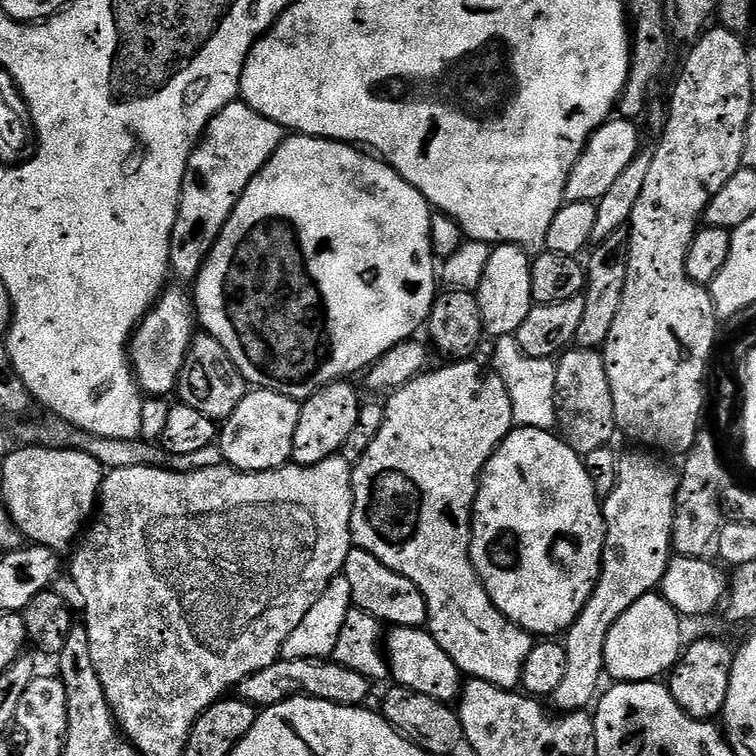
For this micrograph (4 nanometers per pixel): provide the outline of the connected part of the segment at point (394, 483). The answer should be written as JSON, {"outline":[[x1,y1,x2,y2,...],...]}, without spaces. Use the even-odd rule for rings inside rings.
{"outline":[[469,358,449,363,449,368,433,367,387,397,382,430,352,470,350,530,355,547,374,554,378,562,418,586,428,607,426,627,434,642,454,658,460,673,516,690,521,687,522,666,530,658,534,637,494,606,472,565,472,503,486,462,514,427,512,407,500,375,476,362]]}

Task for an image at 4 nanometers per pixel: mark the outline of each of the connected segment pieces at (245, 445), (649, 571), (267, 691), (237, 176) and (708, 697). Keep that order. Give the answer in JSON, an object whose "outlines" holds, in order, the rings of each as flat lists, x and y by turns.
{"outlines":[[[257,387,249,390,242,398,242,402,238,402,234,414,230,414,219,429,218,446,224,455,224,463,229,468,238,469,239,472,265,472,289,463,292,459,294,430,298,427,300,406,301,401,290,398,286,394,278,394,274,390]],[[636,450,640,452,623,453,620,456,620,465,618,466,618,478,614,490,610,490,610,494,603,497,602,507,604,510,604,553,602,554,602,566,600,567,600,577,594,586,594,590,590,594,590,598,586,602,586,606,582,610,582,614,578,614,578,618,569,626,566,635,563,637,562,643,566,650,566,674,562,677,562,682,558,686,554,697,556,703,555,711,563,714,565,712,583,712,597,699,598,693,601,691,600,679,605,679,606,669,604,667,604,655,606,654,606,638,610,638,610,626,614,626,614,622,618,622,618,618,622,618,622,614,626,614,626,610,630,610,630,606,634,606,634,602,638,602,638,598,643,596,651,596,659,589,662,578,666,574,666,566,674,555,672,551,672,523,674,522,674,514,676,513,676,485,678,483,677,473,671,472,666,465,655,455,649,454,644,450]],[[281,658,266,666,266,670,258,670,244,679,238,686,238,696,239,699,253,704,257,710,269,708,278,702,286,702,291,696,299,695,358,708,367,701,364,699,371,694,372,688,373,681,336,663,332,658,296,658,293,661]],[[233,102,214,114,188,159,182,182,178,218,170,242,170,272,175,279,177,276,192,282,199,276,222,226,226,226,234,206,238,206,238,198,242,198,246,186,270,162,285,138,282,125,258,114,249,104]],[[696,640,681,651,666,687,690,718,712,722,723,713,726,694,730,694,733,659,734,648,724,640]]]}

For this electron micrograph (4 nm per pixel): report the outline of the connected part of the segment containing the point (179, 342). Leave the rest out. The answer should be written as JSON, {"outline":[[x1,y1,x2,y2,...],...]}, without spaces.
{"outline":[[165,287,144,319,136,325,130,341,130,363,136,383,149,397,164,396,177,391,180,375,192,345,194,329,194,300,180,288]]}

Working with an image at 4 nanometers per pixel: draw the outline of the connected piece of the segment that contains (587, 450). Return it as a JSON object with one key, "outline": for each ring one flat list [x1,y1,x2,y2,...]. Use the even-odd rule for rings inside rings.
{"outline":[[572,346,560,353,556,360,556,428,582,458,594,454,594,450,609,447,612,439,617,439,614,394,610,394,603,351]]}

